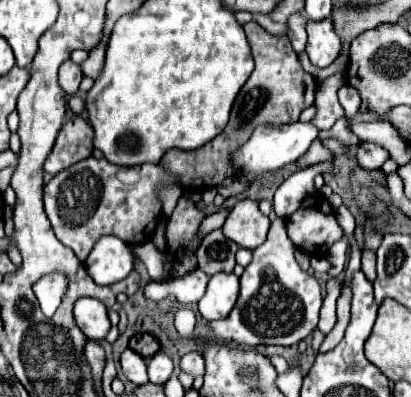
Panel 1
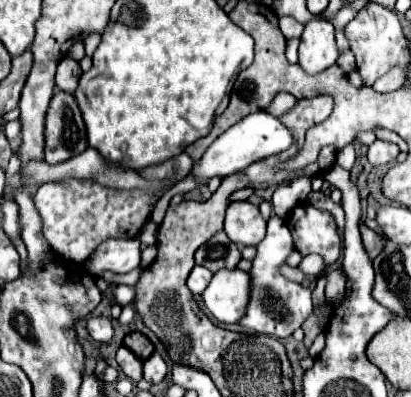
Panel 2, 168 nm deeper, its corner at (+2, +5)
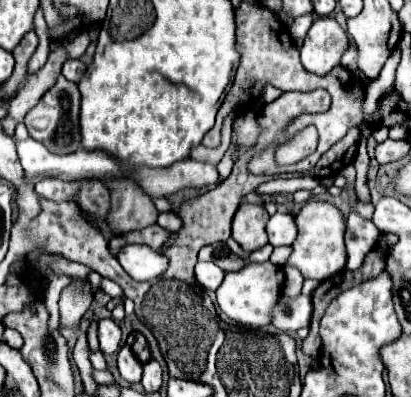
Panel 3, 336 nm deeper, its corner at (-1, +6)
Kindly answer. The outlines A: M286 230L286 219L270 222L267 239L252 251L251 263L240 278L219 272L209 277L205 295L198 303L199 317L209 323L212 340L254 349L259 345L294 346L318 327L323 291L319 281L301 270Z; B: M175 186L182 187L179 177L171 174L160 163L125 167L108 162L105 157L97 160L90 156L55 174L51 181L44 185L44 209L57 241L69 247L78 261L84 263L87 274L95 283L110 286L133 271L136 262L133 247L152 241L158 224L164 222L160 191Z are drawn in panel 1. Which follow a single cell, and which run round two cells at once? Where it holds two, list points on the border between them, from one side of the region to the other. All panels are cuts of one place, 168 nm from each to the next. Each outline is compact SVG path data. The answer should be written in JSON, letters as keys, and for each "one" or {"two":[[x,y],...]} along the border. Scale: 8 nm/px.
{"A":{"two":[[240,278],[239,291],[233,307],[225,317],[213,320],[209,324]]},"B":{"two":[[132,247],[114,234],[105,234],[95,244],[84,262]]}}

